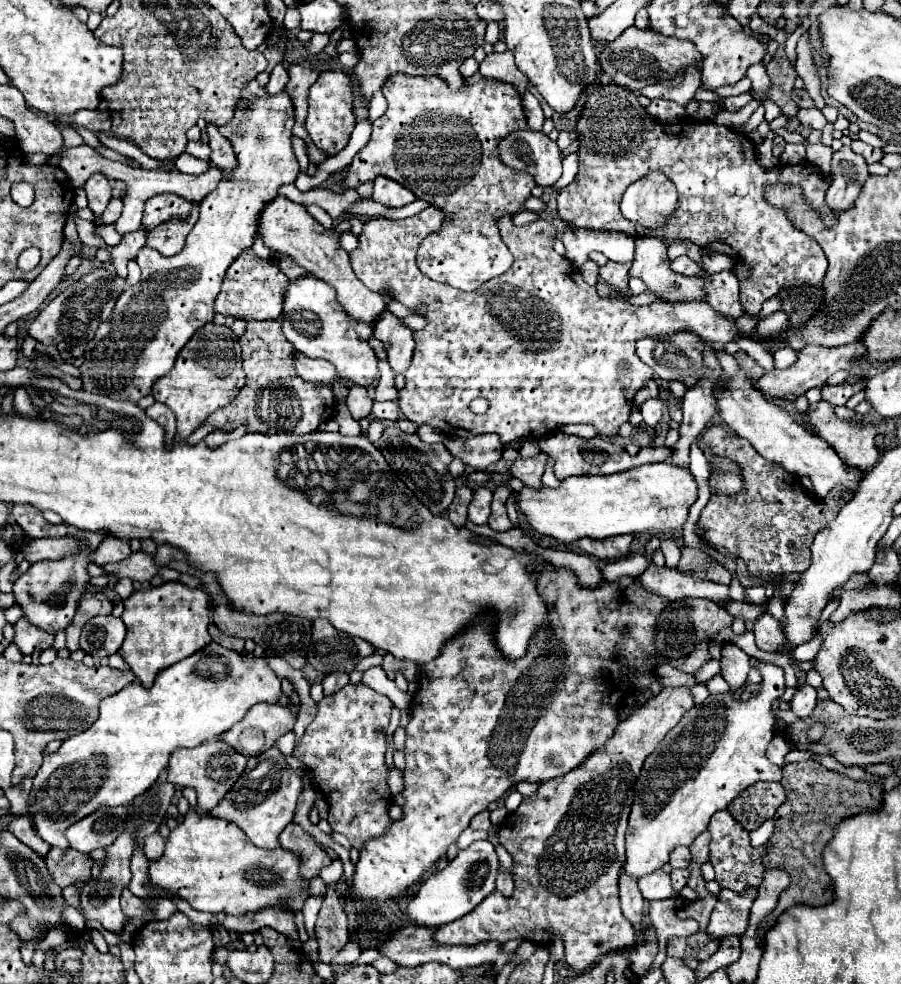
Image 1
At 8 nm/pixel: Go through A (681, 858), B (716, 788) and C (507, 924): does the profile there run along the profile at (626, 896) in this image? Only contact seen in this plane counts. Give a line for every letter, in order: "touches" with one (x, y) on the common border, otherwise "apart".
A: apart
B: touches (629, 874)
C: touches (620, 906)

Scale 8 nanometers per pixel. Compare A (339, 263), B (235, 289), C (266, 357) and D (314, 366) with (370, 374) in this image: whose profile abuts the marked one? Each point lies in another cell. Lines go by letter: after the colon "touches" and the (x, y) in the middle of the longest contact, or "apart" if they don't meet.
A: touches (339, 302)
B: touches (282, 300)
C: touches (285, 336)
D: touches (321, 359)

